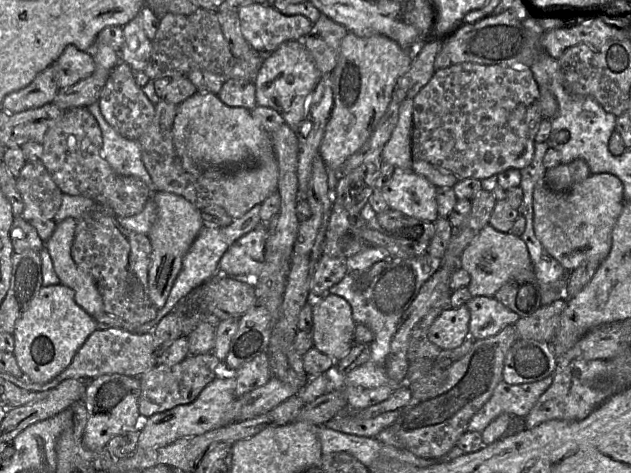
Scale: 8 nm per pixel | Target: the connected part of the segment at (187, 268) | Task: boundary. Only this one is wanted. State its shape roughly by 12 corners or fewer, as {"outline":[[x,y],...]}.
{"outline":[[257,204],[226,227],[204,222],[164,307],[135,334],[153,333],[182,297],[216,275],[240,237],[263,223]]}

